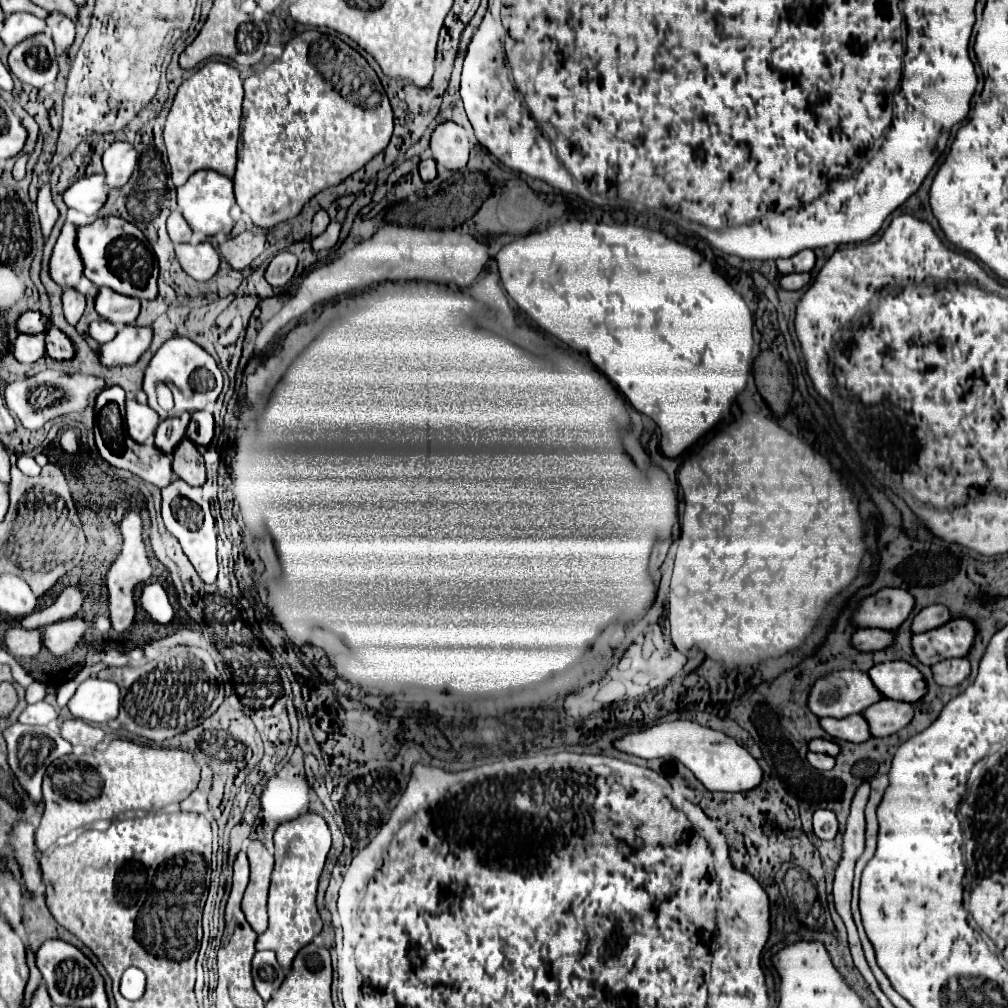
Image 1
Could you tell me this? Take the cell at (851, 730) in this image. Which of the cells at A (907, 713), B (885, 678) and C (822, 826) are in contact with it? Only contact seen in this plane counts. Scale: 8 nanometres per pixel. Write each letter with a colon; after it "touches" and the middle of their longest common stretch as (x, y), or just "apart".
A: touches (868, 724)
B: apart
C: apart

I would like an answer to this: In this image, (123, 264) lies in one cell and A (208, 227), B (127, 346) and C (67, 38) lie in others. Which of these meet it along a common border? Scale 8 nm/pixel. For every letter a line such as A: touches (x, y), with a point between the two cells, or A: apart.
A: apart
B: apart
C: apart

